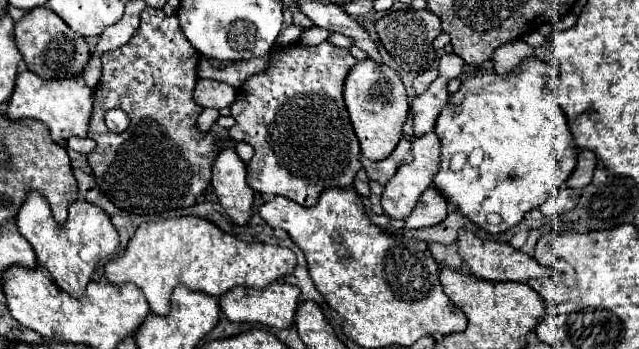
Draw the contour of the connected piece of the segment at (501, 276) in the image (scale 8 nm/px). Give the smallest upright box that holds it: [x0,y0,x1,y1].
[458,229,552,283]

